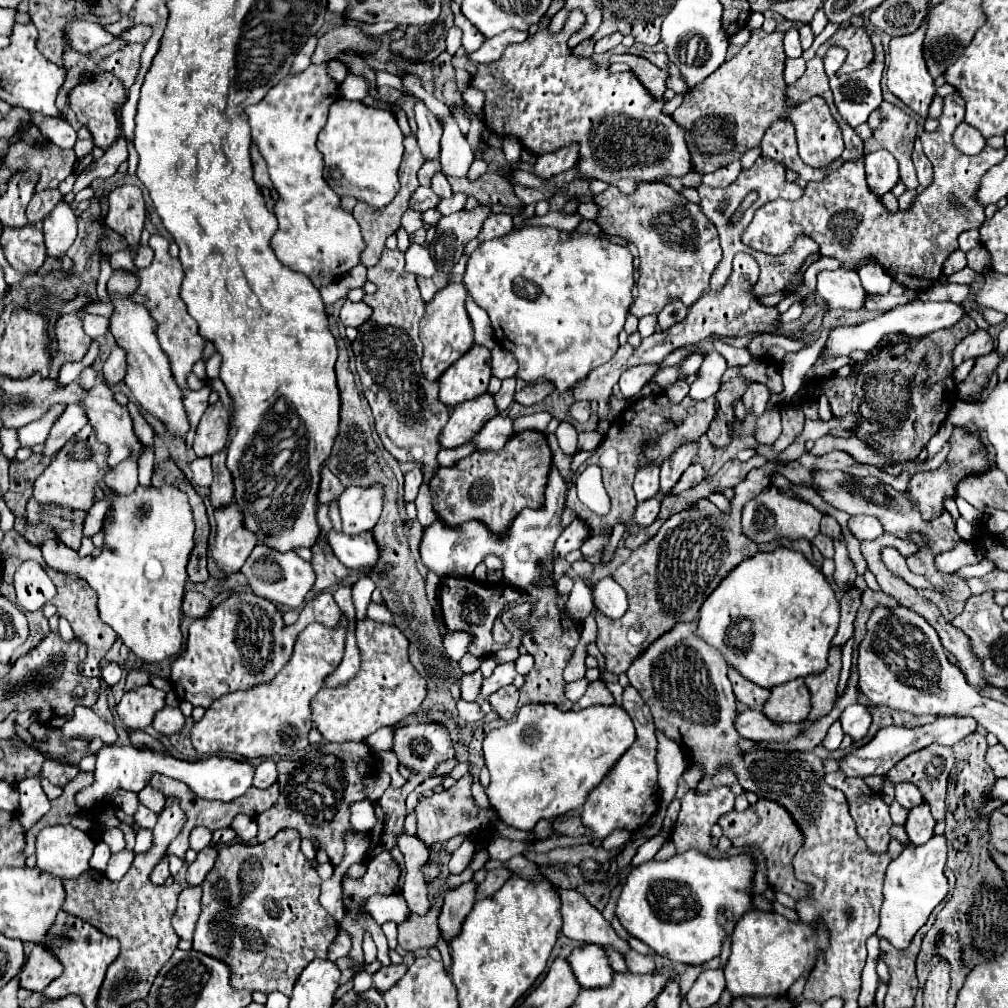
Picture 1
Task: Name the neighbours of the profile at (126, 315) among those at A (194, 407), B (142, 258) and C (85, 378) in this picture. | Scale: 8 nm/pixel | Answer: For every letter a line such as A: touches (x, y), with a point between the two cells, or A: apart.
A: touches (186, 414)
B: apart
C: apart

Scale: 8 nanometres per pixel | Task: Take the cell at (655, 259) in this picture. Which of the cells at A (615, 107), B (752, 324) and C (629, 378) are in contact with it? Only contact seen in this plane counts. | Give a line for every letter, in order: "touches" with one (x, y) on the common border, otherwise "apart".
A: touches (635, 188)
B: touches (698, 299)
C: apart

